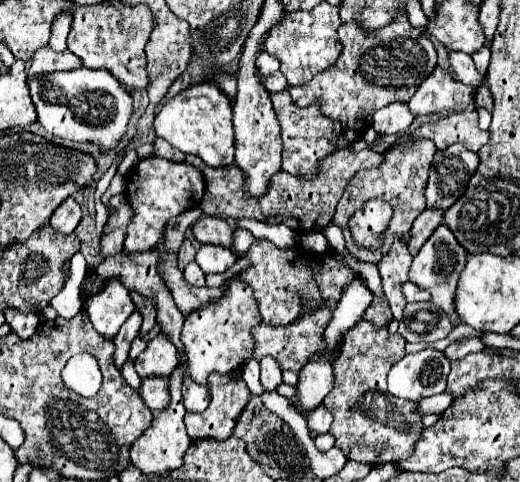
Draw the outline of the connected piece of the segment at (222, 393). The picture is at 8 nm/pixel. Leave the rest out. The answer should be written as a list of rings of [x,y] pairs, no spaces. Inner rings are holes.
[[[231,374],[209,376],[211,404],[205,412],[185,414],[185,426],[191,440],[217,438],[225,440],[231,436],[237,416],[247,404],[251,392],[243,380],[231,384]]]

